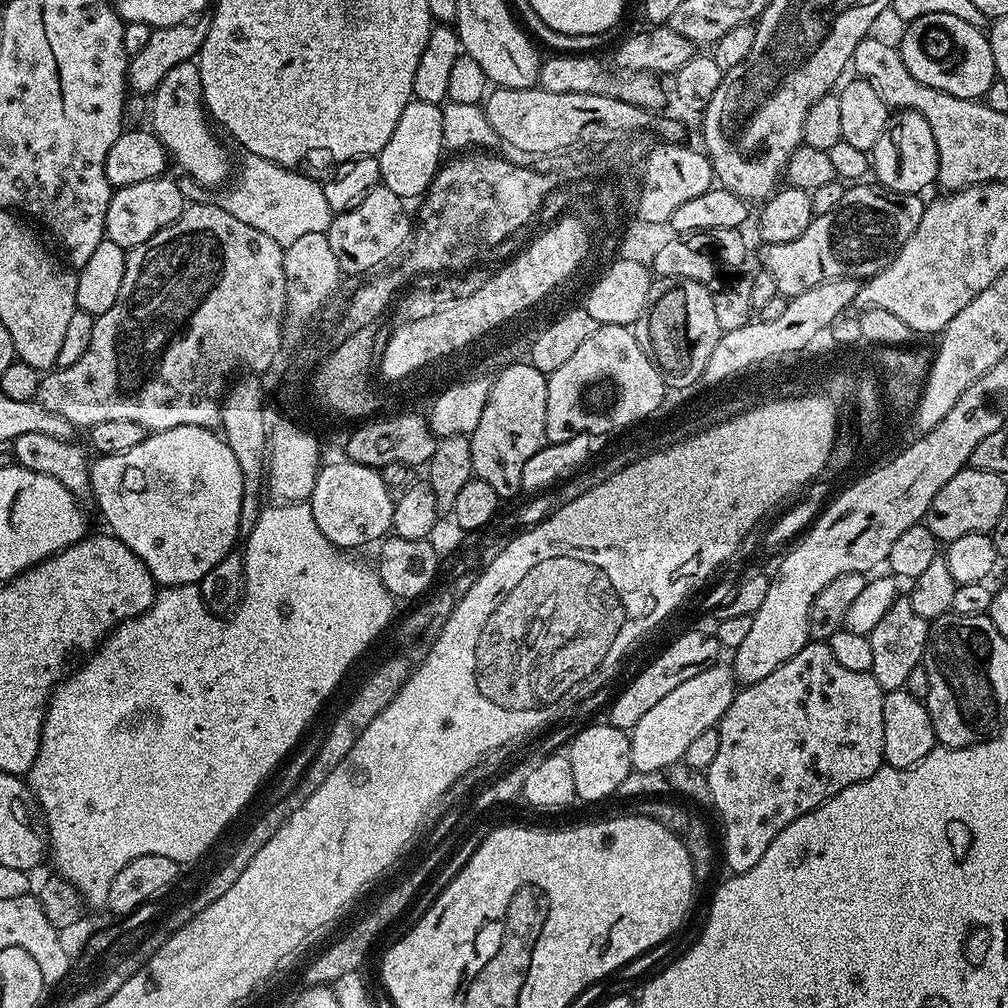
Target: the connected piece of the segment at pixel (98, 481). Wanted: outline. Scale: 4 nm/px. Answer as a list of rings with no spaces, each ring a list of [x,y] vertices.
[[[176,426],[149,433],[125,454],[95,457],[89,465],[88,481],[91,497],[108,522],[107,529],[111,535],[142,558],[152,579],[161,587],[200,583],[216,564],[235,549],[243,474],[227,441],[213,429]]]

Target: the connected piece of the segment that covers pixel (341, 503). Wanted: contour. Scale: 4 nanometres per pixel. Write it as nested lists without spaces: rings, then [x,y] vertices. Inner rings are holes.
[[[341,458],[337,464],[325,463],[314,482],[314,490],[310,497],[314,522],[318,522],[318,530],[326,534],[326,538],[337,548],[345,550],[360,550],[363,544],[375,545],[377,542],[389,535],[392,526],[392,506],[394,497],[388,491],[386,482],[382,482],[377,469],[366,466],[365,464],[356,464],[347,458]]]

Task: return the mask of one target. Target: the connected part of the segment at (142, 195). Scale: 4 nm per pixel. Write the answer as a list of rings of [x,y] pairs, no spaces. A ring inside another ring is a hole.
[[[167,175],[155,176],[146,182],[134,182],[134,186],[117,188],[110,198],[110,206],[106,210],[106,226],[104,234],[110,242],[118,242],[126,250],[142,246],[142,242],[150,242],[158,230],[170,226],[185,210],[186,192]]]

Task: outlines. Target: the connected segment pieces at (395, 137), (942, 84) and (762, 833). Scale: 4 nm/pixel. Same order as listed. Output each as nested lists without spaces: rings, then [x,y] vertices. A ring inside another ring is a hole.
[[[415,98],[409,100],[406,110],[402,110],[402,118],[398,118],[398,126],[394,126],[394,134],[390,134],[390,142],[386,142],[386,146],[378,153],[380,182],[394,190],[394,194],[405,198],[420,198],[432,185],[432,179],[442,164],[440,152],[445,151],[441,109],[439,104]]]
[[[945,10],[918,16],[907,21],[908,29],[900,36],[898,51],[906,70],[922,86],[954,94],[954,98],[980,100],[997,83],[994,54],[983,31],[979,32],[970,21],[956,12]]]
[[[809,642],[809,644],[802,650],[798,650],[798,654],[794,654],[794,658],[790,658],[790,662],[786,662],[782,666],[778,666],[778,670],[774,670],[774,674],[766,674],[766,678],[762,678],[762,682],[754,682],[753,684],[741,687],[737,691],[736,696],[730,702],[730,706],[726,710],[726,714],[721,718],[719,722],[720,741],[718,742],[718,754],[714,757],[714,762],[710,762],[708,771],[706,773],[709,782],[710,794],[712,795],[711,807],[716,807],[716,812],[720,815],[720,824],[724,827],[724,852],[722,848],[722,860],[728,863],[728,872],[735,874],[737,872],[745,872],[750,870],[758,862],[758,858],[762,858],[762,854],[766,854],[766,846],[770,846],[770,842],[774,842],[774,838],[778,838],[778,834],[782,830],[786,830],[786,826],[790,826],[790,822],[794,822],[794,818],[802,818],[802,814],[812,812],[818,807],[819,804],[823,804],[825,800],[828,800],[834,794],[838,794],[842,790],[846,790],[850,786],[854,786],[858,782],[868,780],[876,773],[876,771],[884,764],[884,731],[882,730],[882,702],[884,701],[885,691],[878,686],[878,682],[873,678],[871,671],[864,670],[859,672],[856,668],[847,668],[834,653],[828,649],[829,645],[824,642]]]

